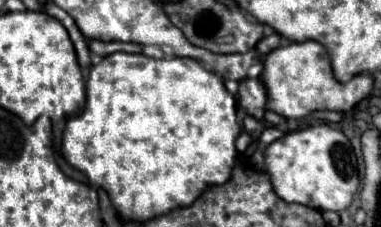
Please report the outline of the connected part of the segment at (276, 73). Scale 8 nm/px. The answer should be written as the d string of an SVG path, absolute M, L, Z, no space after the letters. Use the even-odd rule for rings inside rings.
M317 41L291 43L287 47L273 49L265 57L265 69L261 73L261 81L267 89L267 109L287 119L301 119L311 111L321 111L321 109L345 111L343 83L335 81L329 57Z

